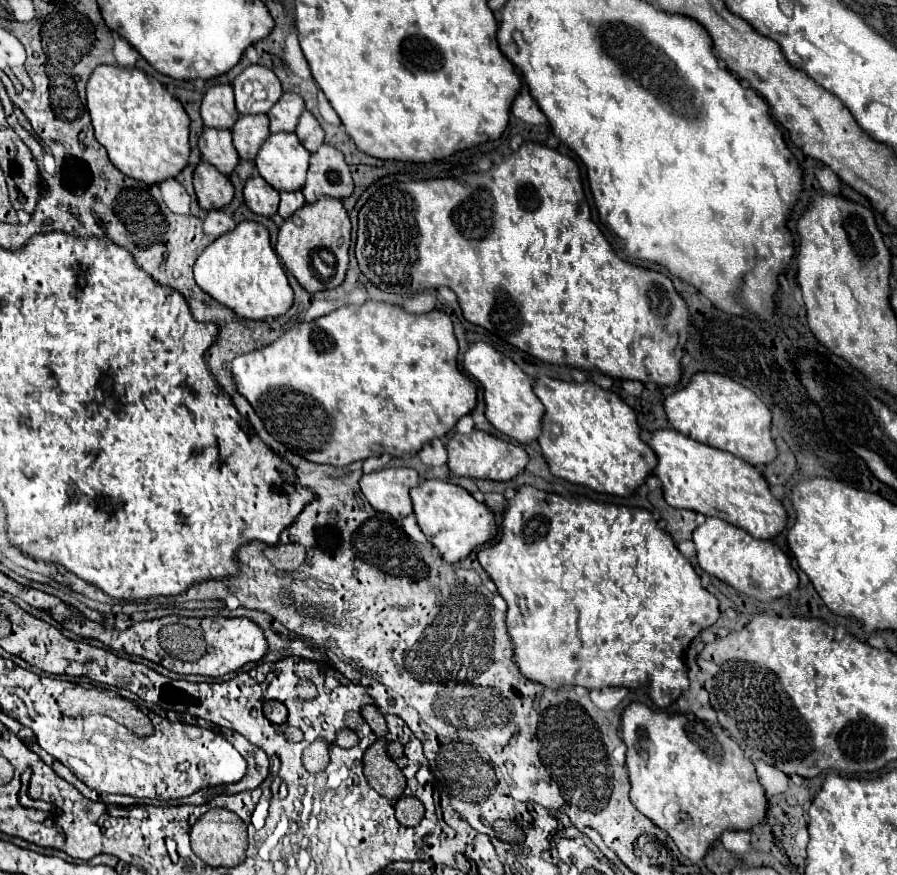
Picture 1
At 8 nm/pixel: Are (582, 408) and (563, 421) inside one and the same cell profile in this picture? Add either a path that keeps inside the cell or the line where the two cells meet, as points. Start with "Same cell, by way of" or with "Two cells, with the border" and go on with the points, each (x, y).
Same cell, by way of (573, 415)

